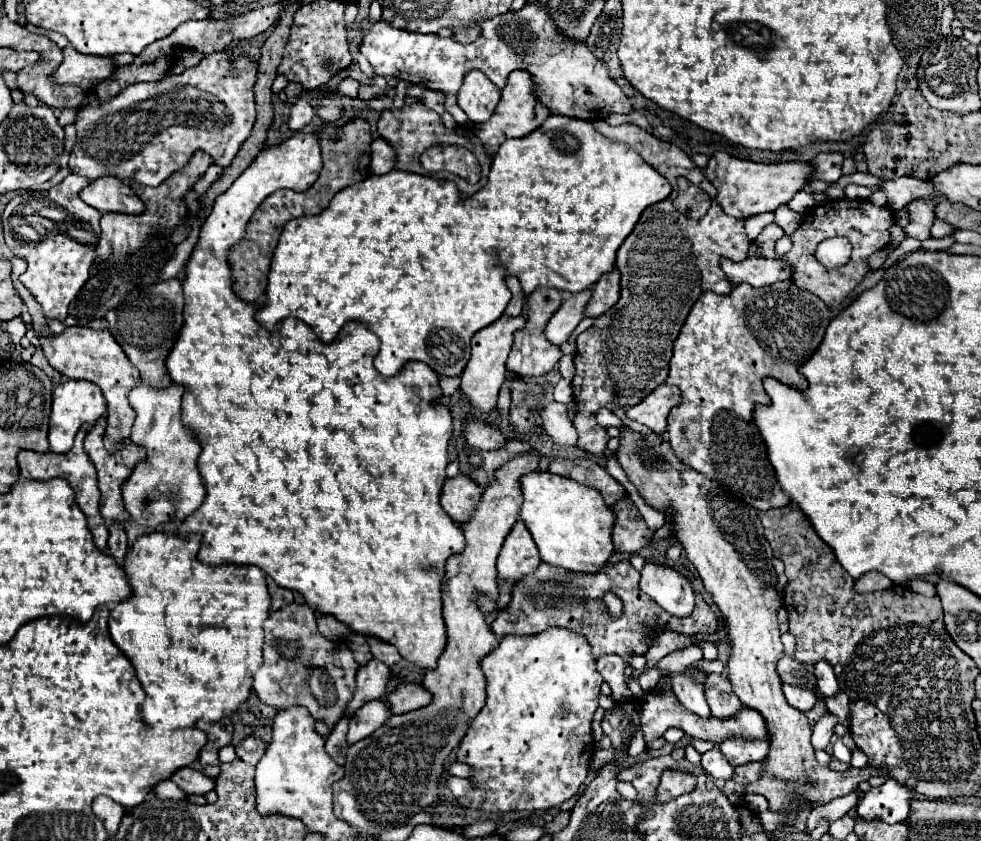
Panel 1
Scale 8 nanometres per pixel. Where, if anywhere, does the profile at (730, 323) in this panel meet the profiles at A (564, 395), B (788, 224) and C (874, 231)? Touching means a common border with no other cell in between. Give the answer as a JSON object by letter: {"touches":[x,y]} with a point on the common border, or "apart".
{"A":"apart","B":"apart","C":{"touches":[812,293]}}

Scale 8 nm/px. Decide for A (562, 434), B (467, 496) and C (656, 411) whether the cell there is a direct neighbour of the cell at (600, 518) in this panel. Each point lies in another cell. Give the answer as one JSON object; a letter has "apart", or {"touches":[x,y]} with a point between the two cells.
{"A":"apart","B":"apart","C":"apart"}

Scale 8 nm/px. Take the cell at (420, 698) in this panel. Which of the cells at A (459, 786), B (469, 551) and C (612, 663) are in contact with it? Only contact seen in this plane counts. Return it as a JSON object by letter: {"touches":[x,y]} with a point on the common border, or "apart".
{"A":"apart","B":{"touches":[422,706]},"C":"apart"}

